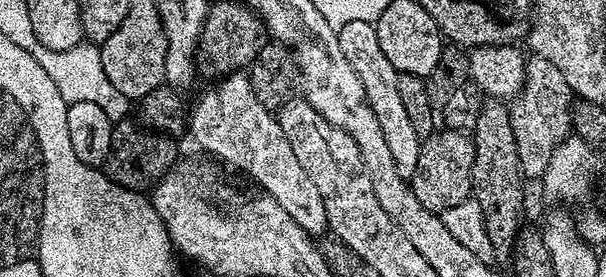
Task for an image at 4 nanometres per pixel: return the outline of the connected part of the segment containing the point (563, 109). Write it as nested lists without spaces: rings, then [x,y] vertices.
[[[532,53],[527,59],[526,66],[526,82],[523,85],[522,91],[510,101],[508,112],[510,114],[510,125],[513,126],[513,134],[517,141],[517,154],[520,163],[520,171],[526,179],[540,179],[543,172],[549,164],[551,154],[556,146],[563,138],[570,134],[571,125],[571,110],[573,105],[573,93],[571,87],[565,81],[561,70],[553,65],[553,62],[546,61],[540,55]]]

